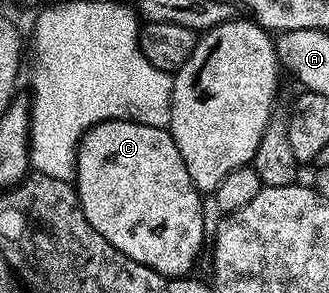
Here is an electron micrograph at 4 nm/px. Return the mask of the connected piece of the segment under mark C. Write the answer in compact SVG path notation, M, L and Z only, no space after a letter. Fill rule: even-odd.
M110 119L91 127L84 133L79 141L79 147L75 151L73 186L79 194L81 209L85 213L85 221L89 221L89 225L93 225L93 229L97 229L97 233L101 233L101 237L105 237L105 241L109 241L109 245L113 245L113 249L125 253L125 257L168 277L187 277L194 272L191 270L194 269L195 262L198 261L199 254L203 251L203 203L199 200L202 199L201 193L193 185L193 181L189 177L189 169L185 169L185 161L181 161L181 153L177 149L168 128L141 125L134 123L131 119Z

